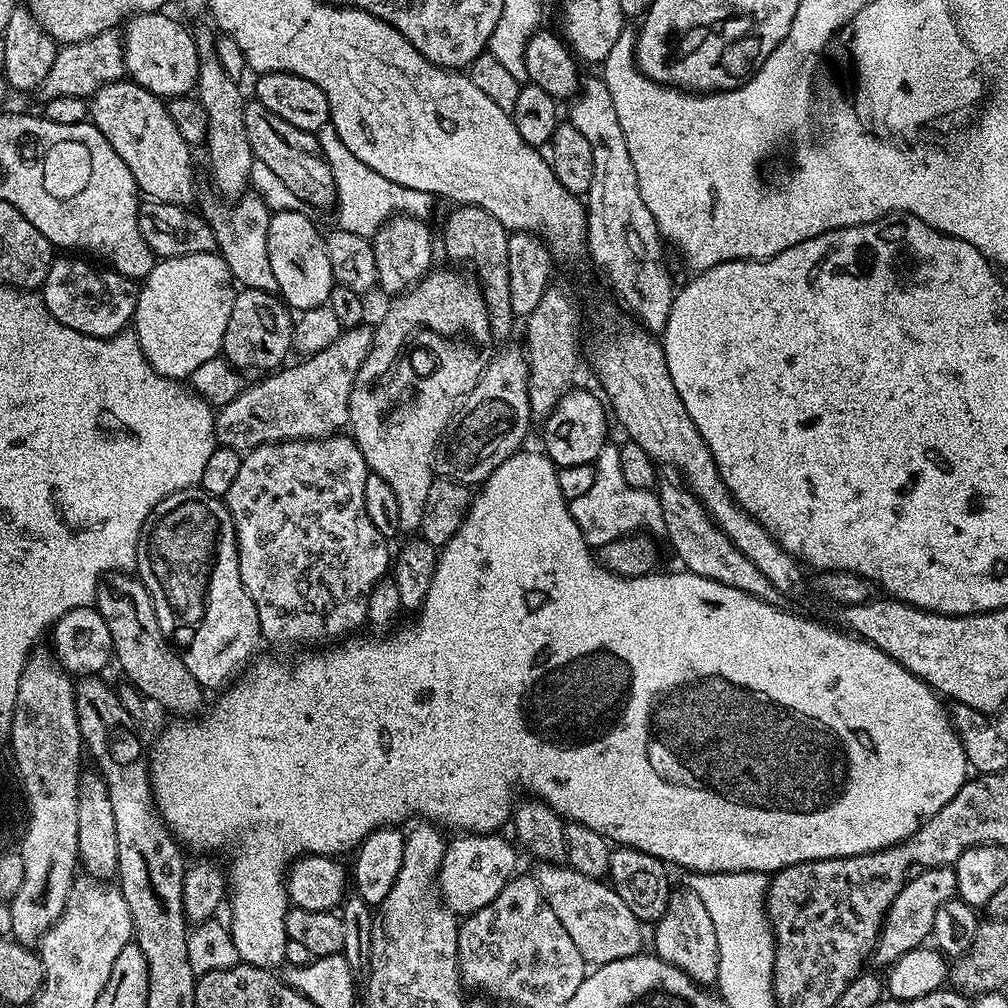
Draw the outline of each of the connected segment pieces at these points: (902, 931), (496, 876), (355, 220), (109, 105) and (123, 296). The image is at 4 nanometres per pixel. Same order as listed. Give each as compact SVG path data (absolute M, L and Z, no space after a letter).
M955 867L925 868L917 873L917 876L915 873L905 883L904 889L898 894L898 898L894 898L886 914L884 924L880 927L880 938L876 941L876 951L870 957L873 965L891 966L898 958L902 958L902 954L921 947L934 930L934 916L938 914L938 906L956 896Z
M460 834L456 841L444 850L442 866L438 873L438 892L444 905L457 917L463 918L482 910L498 894L502 894L509 880L517 875L516 852L511 839L503 840L500 834Z
M331 126L321 128L318 139L334 178L336 187L334 213L336 212L336 220L340 223L337 224L339 231L371 238L387 220L397 214L414 216L422 221L429 219L428 215L431 214L434 204L434 197L429 192L398 186L398 182L390 182L390 178L382 178L382 174L370 170L366 162L358 162L358 158L354 158L354 154L350 154L350 150L342 146L342 138L338 138L338 134Z
M123 78L102 84L90 97L90 120L96 125L96 129L104 135L106 142L126 162L130 174L134 178L137 189L147 199L161 200L164 204L191 205L192 200L192 156L190 145L178 132L167 105L161 97L155 96L150 90L146 90L140 84L132 83L131 79Z
M72 254L61 256L64 256L61 260L60 257L53 259L50 272L42 287L44 305L50 310L50 314L58 318L62 326L70 326L83 336L107 338L121 335L133 323L137 285L107 266L97 266L87 259L77 258Z

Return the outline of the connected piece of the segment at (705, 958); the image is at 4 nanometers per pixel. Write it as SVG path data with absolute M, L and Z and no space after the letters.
M687 886L673 891L668 897L666 914L655 921L656 948L655 955L665 960L670 966L685 972L694 983L701 986L712 986L718 974L718 938L714 935L714 922L710 922L710 913L706 906Z

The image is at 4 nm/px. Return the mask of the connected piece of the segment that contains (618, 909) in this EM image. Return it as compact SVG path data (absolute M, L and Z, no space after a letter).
M560 862L541 863L539 867L534 872L536 885L554 910L558 922L562 922L566 934L570 934L574 946L578 946L578 954L582 954L585 965L599 966L641 955L643 948L640 947L644 944L644 936L640 933L642 922L634 918L630 906L618 898L611 883L590 878Z

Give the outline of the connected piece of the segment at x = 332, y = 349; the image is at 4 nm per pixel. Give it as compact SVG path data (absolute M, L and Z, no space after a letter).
M366 327L345 328L338 338L334 338L334 342L330 342L330 346L326 346L326 350L301 359L301 364L289 363L257 379L260 381L249 388L247 385L229 404L215 413L217 445L243 454L263 444L280 444L283 440L319 440L321 436L339 433L343 429L340 427L348 424L348 401L354 396L352 384L357 383L356 375L371 348L373 329Z

